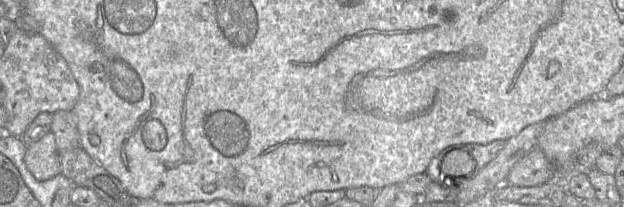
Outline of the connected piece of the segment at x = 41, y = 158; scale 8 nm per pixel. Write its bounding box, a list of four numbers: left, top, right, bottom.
[25,131,61,181]

